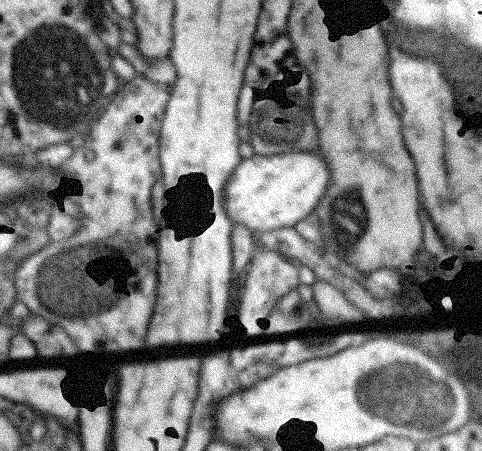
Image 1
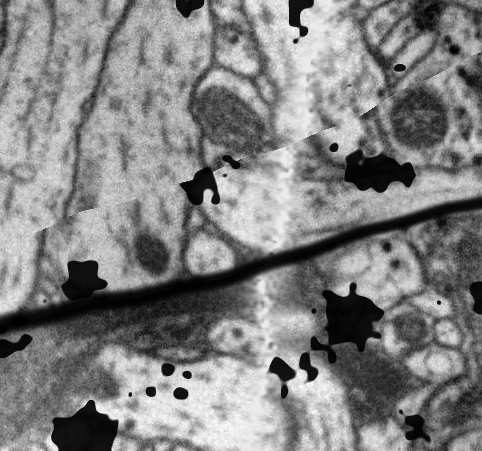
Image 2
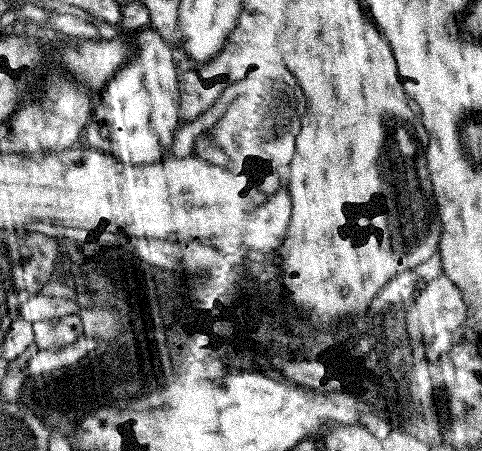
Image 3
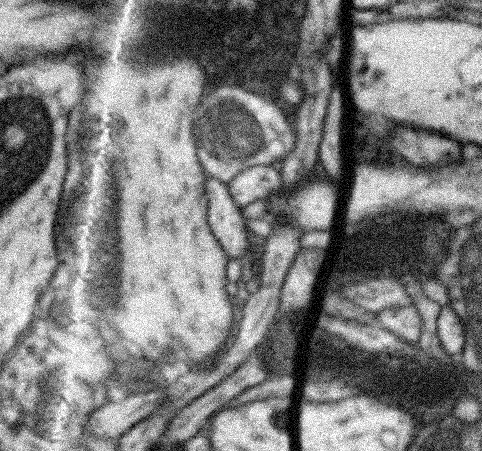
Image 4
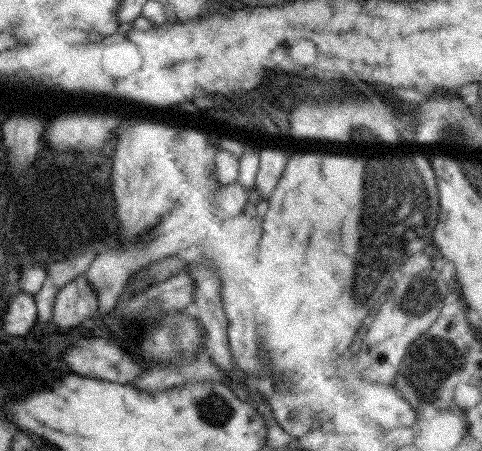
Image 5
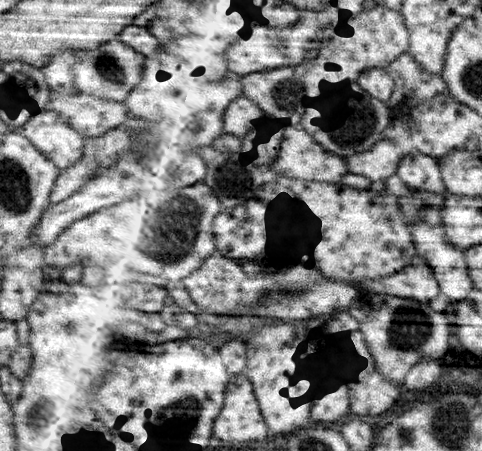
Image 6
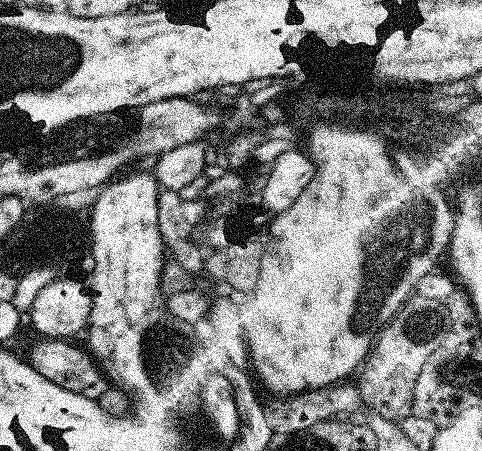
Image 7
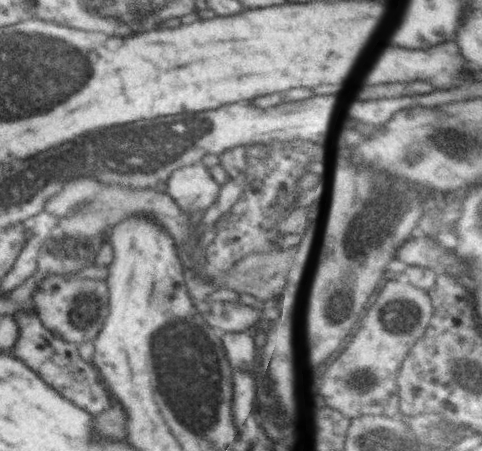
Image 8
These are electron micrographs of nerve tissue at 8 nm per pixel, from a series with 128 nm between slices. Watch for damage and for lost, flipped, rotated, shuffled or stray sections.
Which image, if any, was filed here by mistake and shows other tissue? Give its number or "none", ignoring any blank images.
6

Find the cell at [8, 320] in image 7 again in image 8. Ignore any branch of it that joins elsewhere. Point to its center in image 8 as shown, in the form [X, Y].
[0, 334]

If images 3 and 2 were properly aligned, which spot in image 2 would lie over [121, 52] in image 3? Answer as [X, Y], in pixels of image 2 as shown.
[370, 62]

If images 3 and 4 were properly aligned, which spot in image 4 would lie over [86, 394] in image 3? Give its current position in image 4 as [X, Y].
[374, 390]

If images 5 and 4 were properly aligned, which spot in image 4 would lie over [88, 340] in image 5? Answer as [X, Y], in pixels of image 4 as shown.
[381, 353]

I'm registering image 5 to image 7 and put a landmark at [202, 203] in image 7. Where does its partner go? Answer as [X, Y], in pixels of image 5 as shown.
[205, 169]

